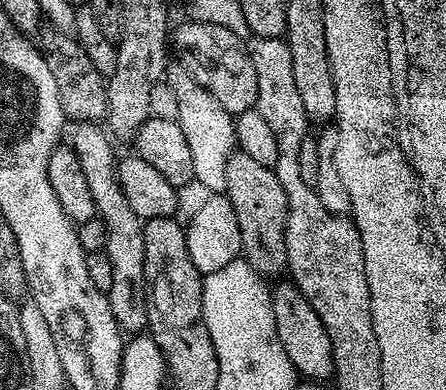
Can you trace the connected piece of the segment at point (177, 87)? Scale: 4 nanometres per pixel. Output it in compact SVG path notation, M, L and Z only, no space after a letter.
M180 63L166 64L163 81L171 87L179 106L176 120L191 150L193 179L203 183L210 193L224 193L227 183L227 159L235 152L234 114L223 111L223 106L215 100L215 95L211 95L207 87L199 87L199 83L195 83L195 79Z

